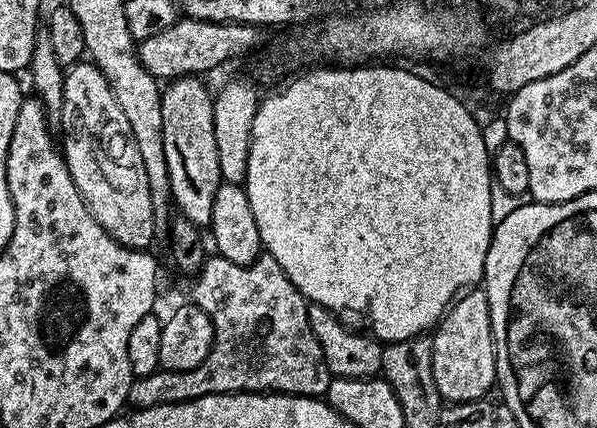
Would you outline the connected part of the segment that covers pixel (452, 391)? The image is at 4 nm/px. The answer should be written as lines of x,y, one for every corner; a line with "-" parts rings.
469,290
458,295
436,325
431,339
435,386
442,401
462,404
490,395
489,387
492,389
497,379
497,350
493,346
489,299
483,290

